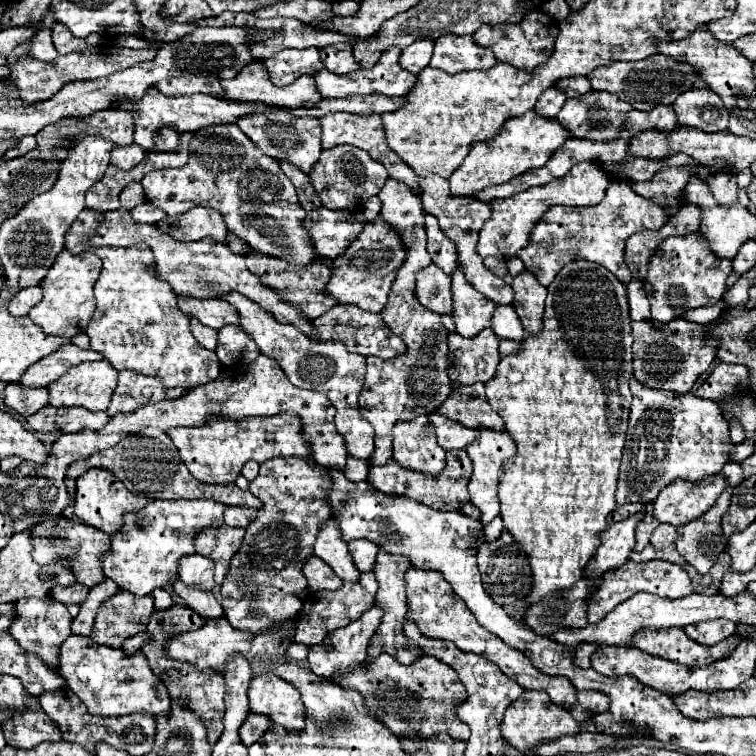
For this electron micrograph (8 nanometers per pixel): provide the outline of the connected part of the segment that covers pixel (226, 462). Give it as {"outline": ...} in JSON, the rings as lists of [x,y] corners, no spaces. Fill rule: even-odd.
{"outline":[[[286,411],[280,413],[276,417],[244,417],[244,419],[210,419],[204,427],[200,429],[190,429],[190,427],[176,427],[168,431],[170,439],[174,441],[174,445],[180,451],[182,461],[186,463],[188,471],[202,483],[234,483],[242,473],[242,467],[246,461],[254,459],[258,463],[264,463],[268,459],[274,457],[308,457],[310,449],[306,445],[306,441],[302,439],[302,425],[296,413]]]}

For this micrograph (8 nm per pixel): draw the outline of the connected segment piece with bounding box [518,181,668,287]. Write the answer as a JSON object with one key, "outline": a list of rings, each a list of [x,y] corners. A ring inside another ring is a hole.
{"outline":[[[612,181],[604,203],[596,207],[550,207],[546,215],[536,223],[530,235],[528,247],[518,251],[518,257],[524,261],[526,269],[548,287],[556,273],[574,259],[594,261],[608,271],[612,271],[622,283],[632,279],[630,269],[624,263],[624,245],[626,239],[640,229],[660,229],[668,221],[668,207],[656,205],[652,199],[644,199],[624,181]]]}

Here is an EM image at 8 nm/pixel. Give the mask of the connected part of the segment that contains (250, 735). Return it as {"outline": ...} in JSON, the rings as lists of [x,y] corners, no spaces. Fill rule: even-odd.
{"outline":[[[250,713],[240,729],[240,737],[246,745],[252,745],[256,743],[256,739],[260,739],[260,735],[264,735],[264,731],[268,731],[270,725],[272,725],[272,719],[268,719],[266,715]]]}

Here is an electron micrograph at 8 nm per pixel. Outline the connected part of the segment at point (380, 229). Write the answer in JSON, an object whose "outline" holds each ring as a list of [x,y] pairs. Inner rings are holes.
{"outline":[[[380,217],[366,223],[362,233],[350,243],[348,251],[332,261],[332,277],[324,289],[324,295],[332,295],[332,299],[336,299],[338,303],[358,305],[368,313],[380,313],[384,309],[384,303],[388,301],[388,291],[396,277],[396,271],[406,259],[404,247],[400,243],[400,237],[392,233],[388,229],[388,223],[384,223]]]}

